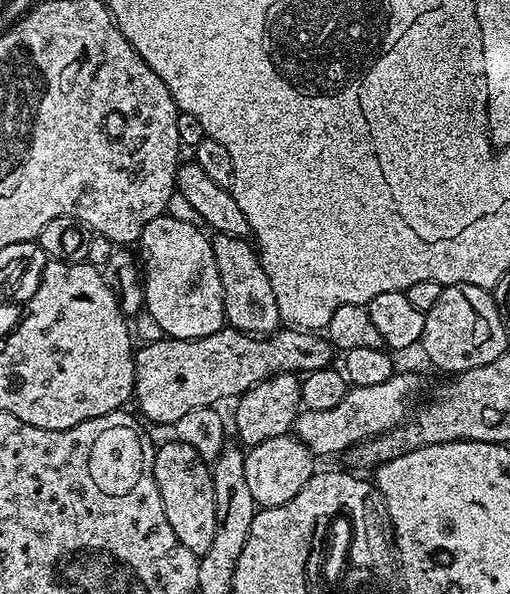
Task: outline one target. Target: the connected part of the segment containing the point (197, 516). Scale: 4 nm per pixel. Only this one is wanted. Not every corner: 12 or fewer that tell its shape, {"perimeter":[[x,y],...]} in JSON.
{"perimeter":[[170,439],[153,454],[167,523],[198,555],[215,539],[210,466]]}

